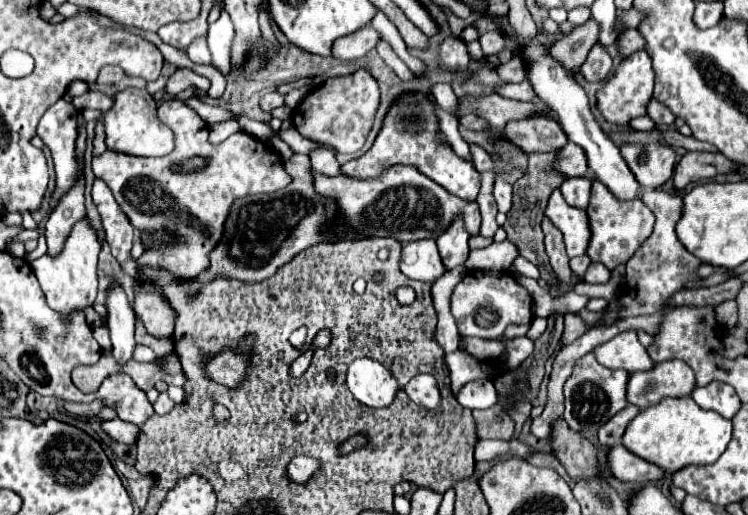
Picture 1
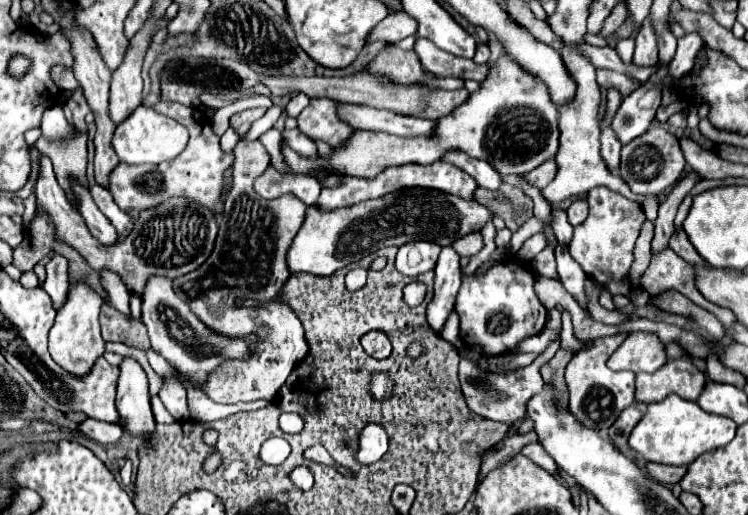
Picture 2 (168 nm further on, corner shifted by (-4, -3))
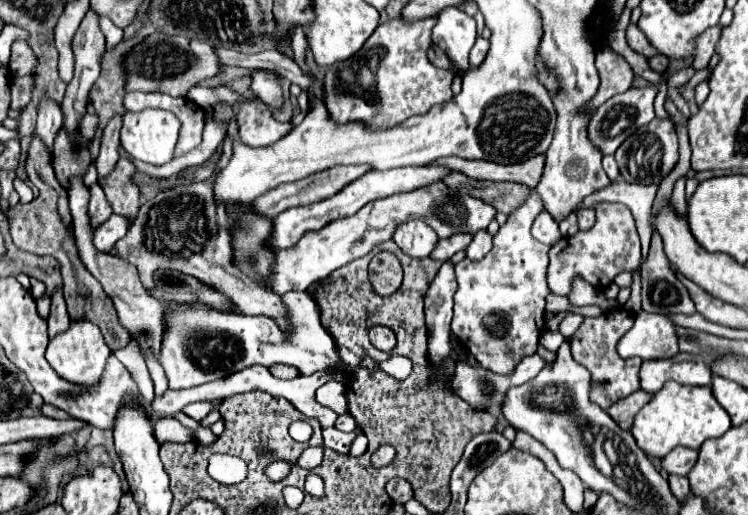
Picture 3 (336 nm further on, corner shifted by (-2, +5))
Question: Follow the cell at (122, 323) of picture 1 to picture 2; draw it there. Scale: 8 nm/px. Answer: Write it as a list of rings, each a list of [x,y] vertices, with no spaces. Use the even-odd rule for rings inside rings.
[[[125,356],[119,364],[117,410],[121,414],[121,424],[129,426],[131,434],[153,438],[155,420],[149,404],[147,376],[133,356]]]

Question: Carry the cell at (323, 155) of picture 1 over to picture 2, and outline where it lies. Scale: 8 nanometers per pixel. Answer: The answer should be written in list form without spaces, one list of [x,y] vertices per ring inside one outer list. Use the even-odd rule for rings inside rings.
[[[297,128],[295,130],[285,130],[283,132],[283,138],[287,140],[287,144],[301,156],[305,158],[317,158],[319,152],[317,152],[317,146],[311,138],[307,138],[303,132],[299,132]]]

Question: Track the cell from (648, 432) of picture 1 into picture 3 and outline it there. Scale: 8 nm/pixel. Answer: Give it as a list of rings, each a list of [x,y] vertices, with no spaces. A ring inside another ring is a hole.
[[[667,382],[653,400],[645,404],[643,410],[635,416],[631,434],[637,440],[637,446],[655,458],[665,458],[675,446],[687,446],[699,450],[701,444],[709,438],[719,438],[731,428],[731,420],[723,406],[715,400],[711,386],[681,386],[677,382]],[[697,442],[697,444],[685,444]]]

